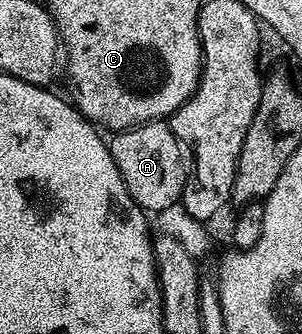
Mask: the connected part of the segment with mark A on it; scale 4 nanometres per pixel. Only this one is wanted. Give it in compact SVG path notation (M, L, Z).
M153 120L149 124L129 128L126 132L114 132L107 143L131 198L135 198L137 205L146 213L162 212L167 210L167 206L180 201L181 192L185 189L187 160L183 155L183 145L175 138L165 120Z

